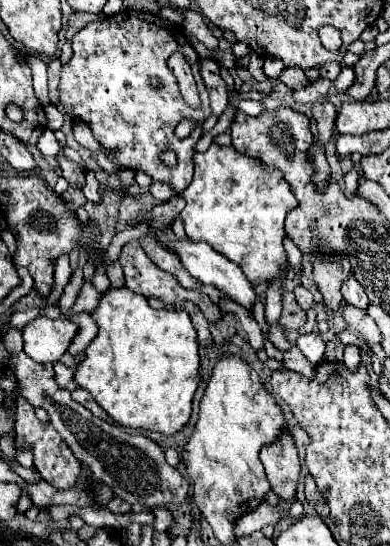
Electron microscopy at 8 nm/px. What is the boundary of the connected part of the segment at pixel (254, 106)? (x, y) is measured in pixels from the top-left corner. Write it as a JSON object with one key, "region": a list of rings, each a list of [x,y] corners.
{"region":[[[229,90],[229,96],[237,102],[237,108],[241,112],[245,112],[247,116],[259,116],[261,114],[261,104],[259,102],[255,102],[255,100],[243,100],[239,96],[239,92],[235,92],[235,90]]]}

